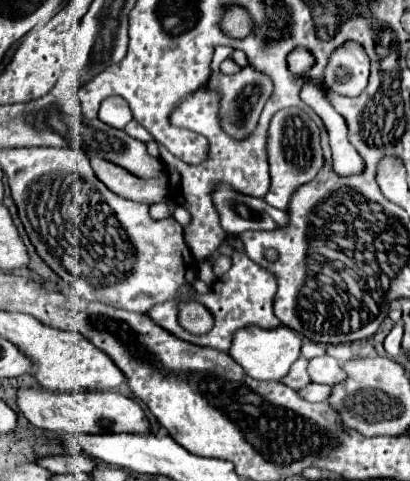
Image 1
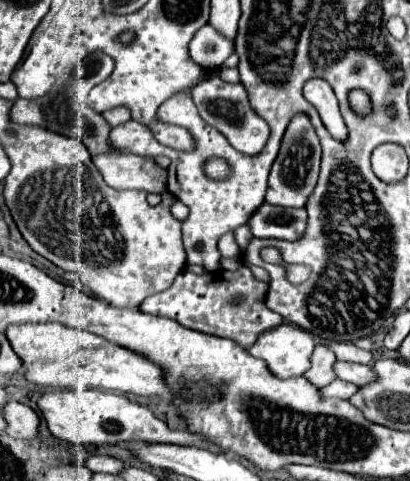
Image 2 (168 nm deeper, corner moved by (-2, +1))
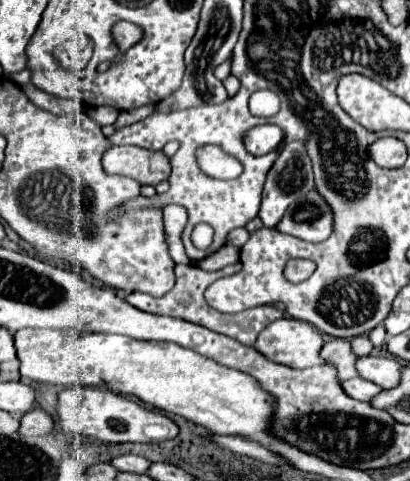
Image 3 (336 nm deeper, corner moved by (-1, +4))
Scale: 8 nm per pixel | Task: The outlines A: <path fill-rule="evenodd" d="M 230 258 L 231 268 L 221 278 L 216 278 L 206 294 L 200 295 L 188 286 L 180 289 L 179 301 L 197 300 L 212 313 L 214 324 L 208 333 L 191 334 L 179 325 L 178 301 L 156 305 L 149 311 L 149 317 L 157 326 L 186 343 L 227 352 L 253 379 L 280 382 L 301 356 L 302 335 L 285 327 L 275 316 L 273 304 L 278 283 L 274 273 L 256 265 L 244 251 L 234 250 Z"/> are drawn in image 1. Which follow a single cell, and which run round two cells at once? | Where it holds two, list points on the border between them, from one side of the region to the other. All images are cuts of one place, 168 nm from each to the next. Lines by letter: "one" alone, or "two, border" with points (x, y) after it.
A: two, border (281, 324), (274, 328), (263, 328), (255, 324), (241, 327), (233, 333), (227, 351)

